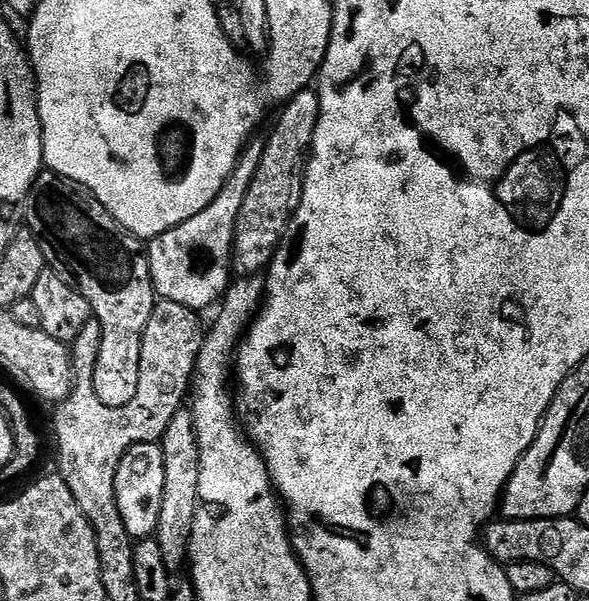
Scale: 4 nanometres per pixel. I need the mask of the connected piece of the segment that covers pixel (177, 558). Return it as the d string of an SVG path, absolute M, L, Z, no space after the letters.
M182 408L179 412L175 412L175 416L171 416L171 424L167 424L167 432L163 432L160 443L163 448L163 468L167 468L167 484L163 484L163 512L159 512L159 520L161 522L157 525L157 533L155 537L160 550L163 551L163 564L167 564L169 571L177 572L177 569L179 569L181 565L186 565L189 557L189 545L191 545L191 536L193 535L193 529L195 528L195 516L197 515L199 504L201 503L199 500L199 468L201 467L201 457L199 456L199 440L197 439L197 433L195 432L195 420L193 419L192 409Z

